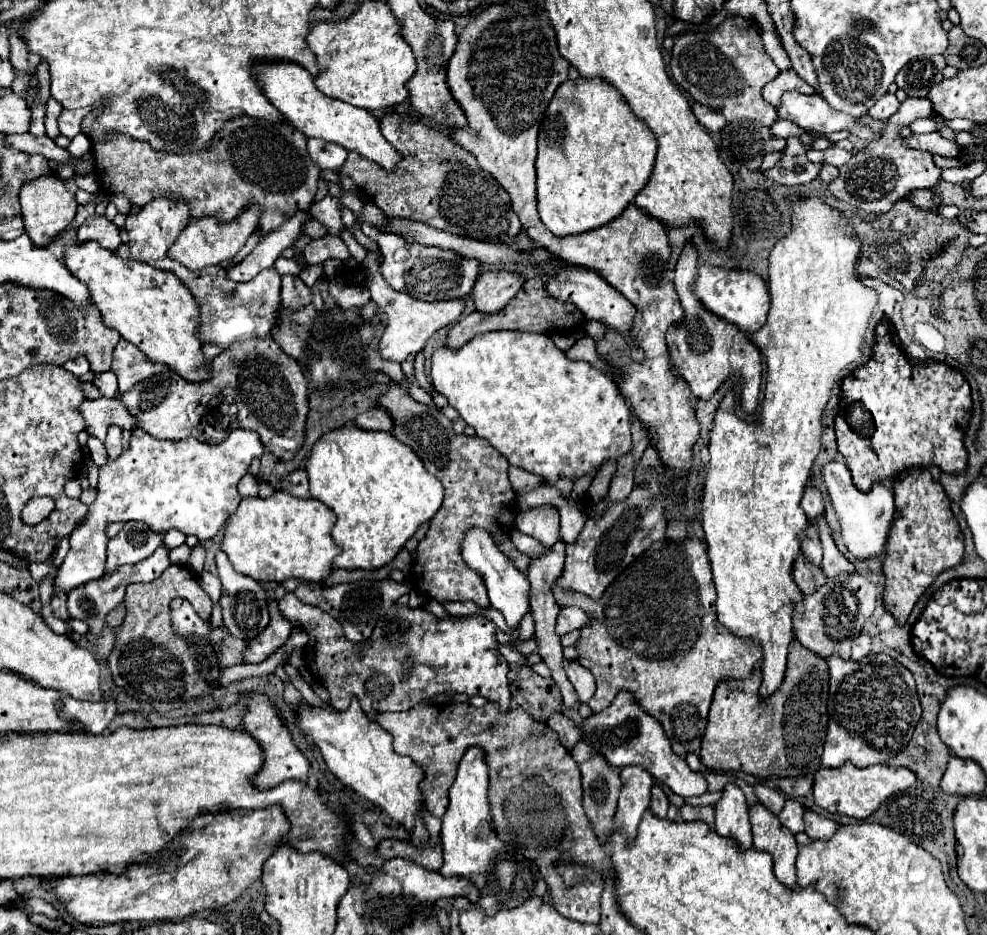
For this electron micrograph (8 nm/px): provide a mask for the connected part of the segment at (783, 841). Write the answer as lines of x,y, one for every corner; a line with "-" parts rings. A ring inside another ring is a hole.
762,804
750,806
750,824
754,834
754,848
772,854
774,876
790,890
796,890
798,844
794,840
794,834
790,830
784,830
784,826
780,826
780,820

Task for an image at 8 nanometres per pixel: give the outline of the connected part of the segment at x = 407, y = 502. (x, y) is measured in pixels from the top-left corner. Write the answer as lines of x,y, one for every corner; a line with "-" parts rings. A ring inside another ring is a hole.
356,426
330,430
312,448
306,472
310,478
312,496
330,506
338,518
332,530
332,538
342,548
342,552
334,558
332,568
378,570
386,566
414,536
420,524
424,524
438,512
444,498
440,480
428,474
422,460
412,452
412,448
396,440
390,432
366,432

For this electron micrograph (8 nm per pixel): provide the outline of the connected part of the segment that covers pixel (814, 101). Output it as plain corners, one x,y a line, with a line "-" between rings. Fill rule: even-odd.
784,92
778,106
778,116
796,122
808,132
832,134
840,130
850,130
862,140
874,138
874,132
870,128
856,124
856,118
848,118
848,114
834,112
820,94
806,96
800,92

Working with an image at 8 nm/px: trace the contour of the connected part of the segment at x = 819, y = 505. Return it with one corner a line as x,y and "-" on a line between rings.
814,486
806,488
806,492
804,492
804,496
802,496
800,506
802,506
802,510
806,512
808,522
814,522
814,520
816,520
820,514
824,514
824,502
822,502
822,494
820,494
820,492
818,492

